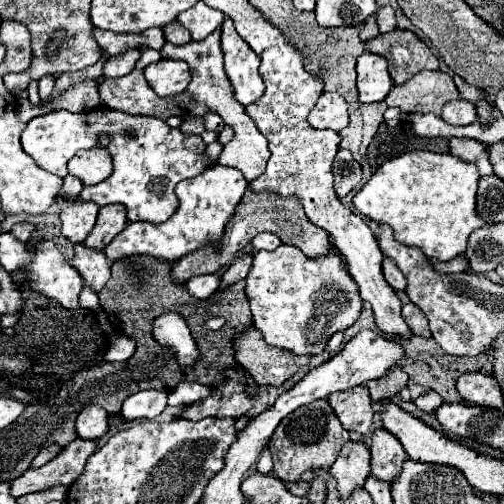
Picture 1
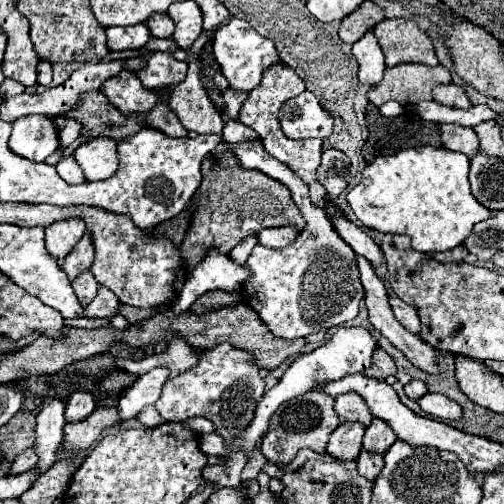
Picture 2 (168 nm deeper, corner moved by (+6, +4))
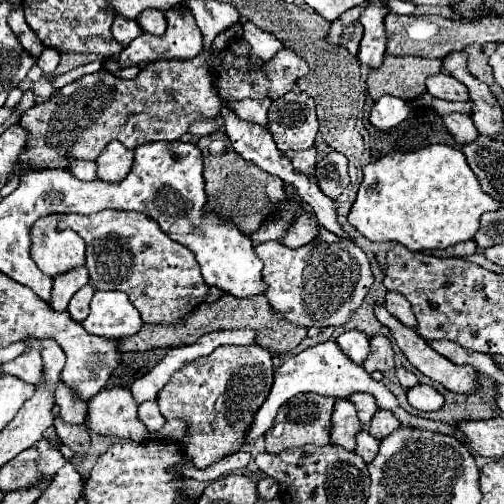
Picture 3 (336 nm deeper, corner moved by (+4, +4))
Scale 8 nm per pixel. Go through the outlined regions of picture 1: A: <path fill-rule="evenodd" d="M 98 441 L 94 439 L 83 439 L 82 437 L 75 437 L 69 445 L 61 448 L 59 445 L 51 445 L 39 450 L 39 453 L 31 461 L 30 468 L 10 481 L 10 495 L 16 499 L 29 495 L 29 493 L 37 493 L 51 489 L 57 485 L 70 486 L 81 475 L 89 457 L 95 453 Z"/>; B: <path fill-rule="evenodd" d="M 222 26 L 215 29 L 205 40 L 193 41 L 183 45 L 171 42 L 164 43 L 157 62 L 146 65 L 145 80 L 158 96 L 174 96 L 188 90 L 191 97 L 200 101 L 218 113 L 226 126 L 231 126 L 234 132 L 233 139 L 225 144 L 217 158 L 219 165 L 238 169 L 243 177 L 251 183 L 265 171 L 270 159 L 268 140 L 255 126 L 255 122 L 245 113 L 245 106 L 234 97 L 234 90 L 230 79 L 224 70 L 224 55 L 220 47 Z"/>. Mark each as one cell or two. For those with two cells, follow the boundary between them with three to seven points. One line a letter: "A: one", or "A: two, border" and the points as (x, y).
A: two, border (62, 448), (54, 457), (41, 466), (30, 468)
B: two, border (162, 58), (182, 59), (187, 64), (191, 75), (187, 86), (188, 89)

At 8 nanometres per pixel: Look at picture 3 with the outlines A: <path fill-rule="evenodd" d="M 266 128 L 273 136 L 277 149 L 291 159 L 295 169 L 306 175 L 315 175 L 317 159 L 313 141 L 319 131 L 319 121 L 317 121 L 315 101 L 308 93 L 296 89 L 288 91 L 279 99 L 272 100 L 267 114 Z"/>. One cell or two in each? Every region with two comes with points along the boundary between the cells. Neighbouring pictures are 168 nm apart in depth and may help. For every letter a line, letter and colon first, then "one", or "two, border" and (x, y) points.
A: two, border (314, 146), (303, 150), (289, 151), (286, 154)

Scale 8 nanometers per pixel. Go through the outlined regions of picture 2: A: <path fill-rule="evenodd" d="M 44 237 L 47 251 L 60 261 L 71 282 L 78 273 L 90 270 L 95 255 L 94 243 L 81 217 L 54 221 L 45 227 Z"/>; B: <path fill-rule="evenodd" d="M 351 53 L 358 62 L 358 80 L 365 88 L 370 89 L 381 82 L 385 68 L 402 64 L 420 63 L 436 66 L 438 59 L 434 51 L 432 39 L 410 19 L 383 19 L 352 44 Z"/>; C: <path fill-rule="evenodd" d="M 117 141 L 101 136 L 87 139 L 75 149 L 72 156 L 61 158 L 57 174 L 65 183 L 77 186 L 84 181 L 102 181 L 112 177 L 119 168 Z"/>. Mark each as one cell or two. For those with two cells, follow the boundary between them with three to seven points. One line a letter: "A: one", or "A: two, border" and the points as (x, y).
A: two, border (85, 231), (73, 246), (61, 261)
B: two, border (372, 31), (383, 53), (386, 67)
C: two, border (72, 155), (80, 168), (86, 180)

